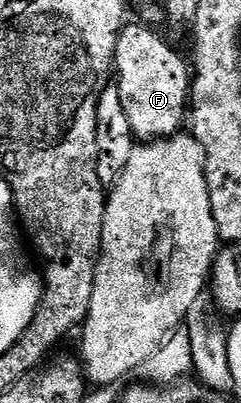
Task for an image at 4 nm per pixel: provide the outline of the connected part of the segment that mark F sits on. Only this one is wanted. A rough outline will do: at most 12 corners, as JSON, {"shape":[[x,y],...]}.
{"shape":[[124,24],[114,76],[140,142],[173,137],[192,70],[163,38]]}

